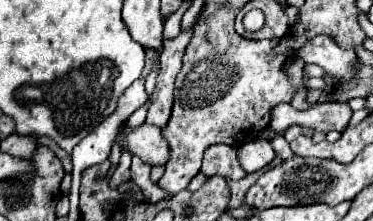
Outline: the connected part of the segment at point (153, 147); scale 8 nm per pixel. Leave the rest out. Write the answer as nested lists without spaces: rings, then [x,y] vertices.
[[[145,123],[137,129],[125,129],[119,141],[127,143],[131,153],[141,157],[151,167],[165,167],[165,163],[169,161],[169,143],[153,125]]]

